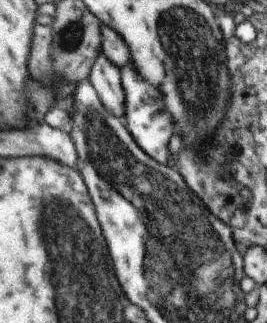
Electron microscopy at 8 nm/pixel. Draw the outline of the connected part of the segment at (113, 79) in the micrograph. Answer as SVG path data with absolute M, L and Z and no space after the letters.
M99 49L97 58L90 67L88 79L98 92L104 107L123 120L125 89L122 87L120 72L119 67L107 59L107 56Z

